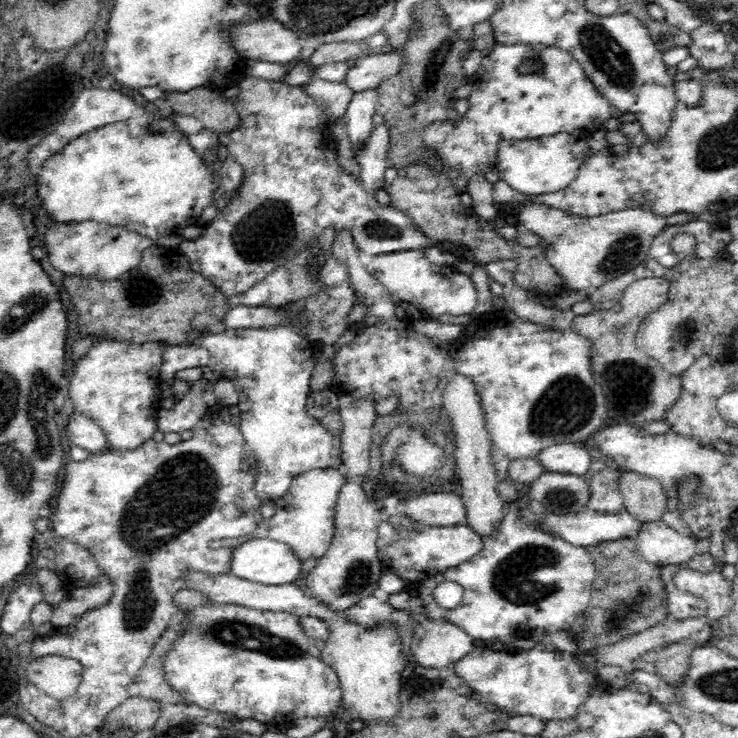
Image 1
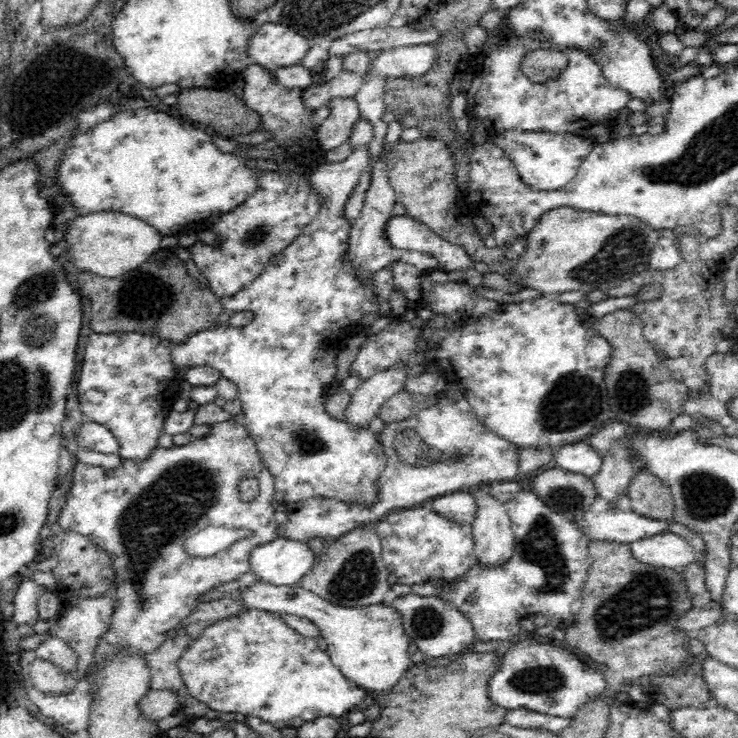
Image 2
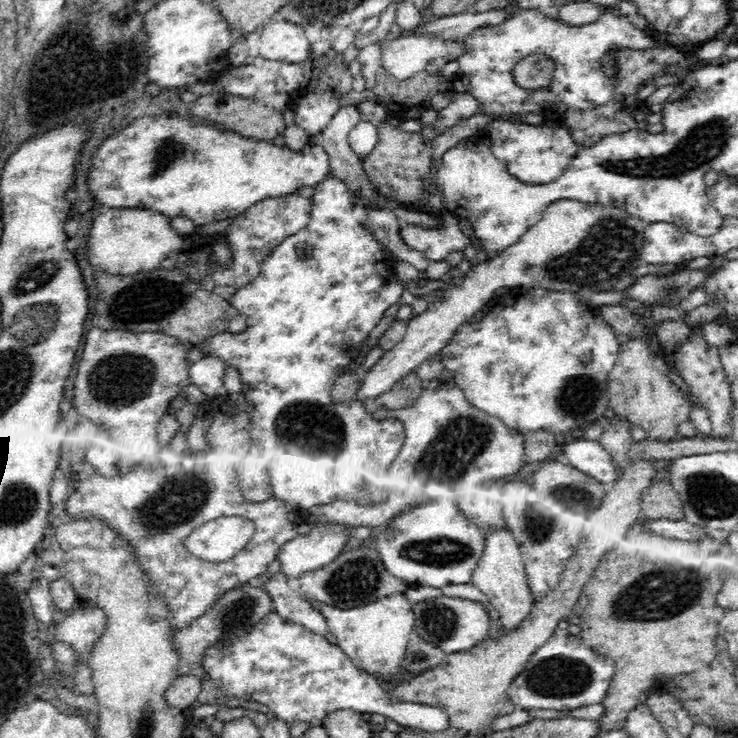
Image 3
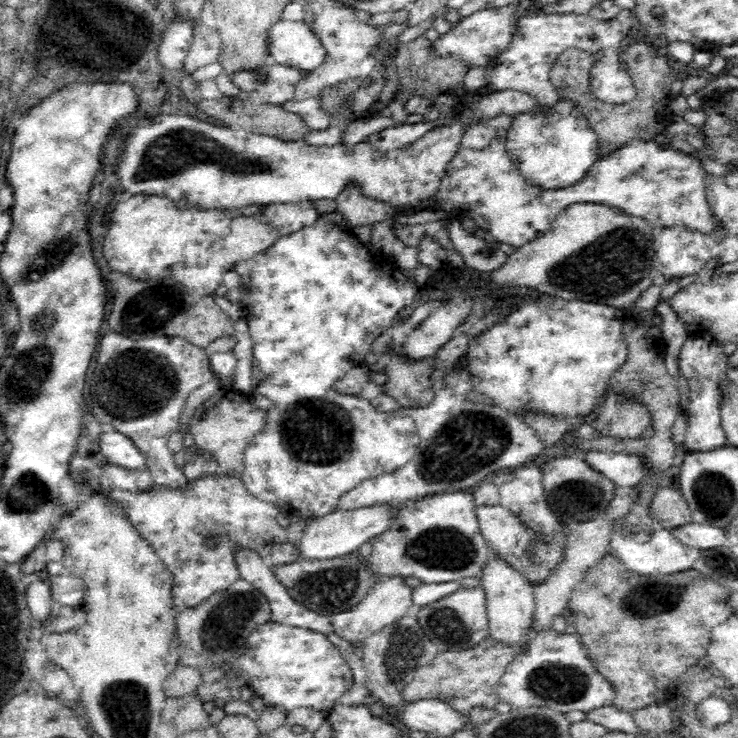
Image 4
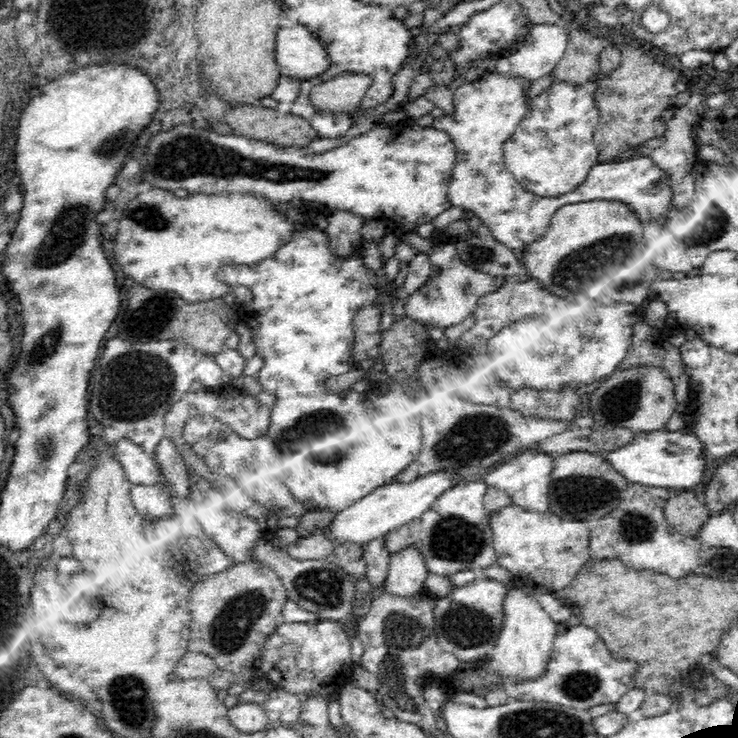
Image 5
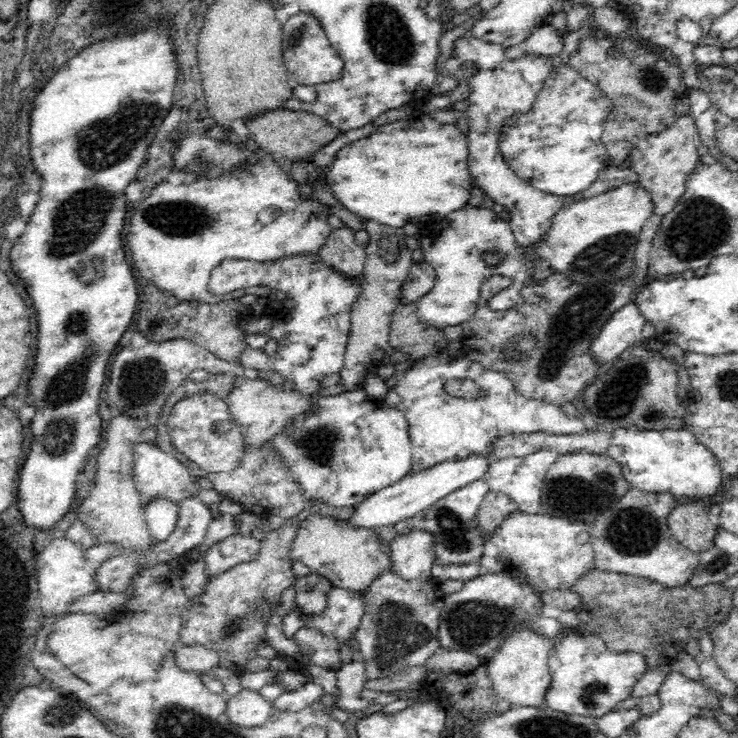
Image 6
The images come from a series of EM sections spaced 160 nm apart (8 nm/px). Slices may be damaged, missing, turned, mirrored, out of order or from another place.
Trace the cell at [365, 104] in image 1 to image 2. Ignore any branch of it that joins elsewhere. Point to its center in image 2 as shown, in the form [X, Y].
[304, 306]

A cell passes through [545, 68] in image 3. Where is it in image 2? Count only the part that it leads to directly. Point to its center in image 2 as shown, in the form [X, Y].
[542, 66]

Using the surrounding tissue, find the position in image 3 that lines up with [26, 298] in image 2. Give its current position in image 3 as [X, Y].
[22, 296]

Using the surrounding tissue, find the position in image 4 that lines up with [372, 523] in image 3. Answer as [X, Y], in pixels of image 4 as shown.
[368, 523]

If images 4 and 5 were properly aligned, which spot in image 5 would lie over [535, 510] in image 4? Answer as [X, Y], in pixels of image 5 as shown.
[539, 507]

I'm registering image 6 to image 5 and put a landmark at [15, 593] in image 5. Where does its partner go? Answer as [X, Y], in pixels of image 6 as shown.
[19, 590]

